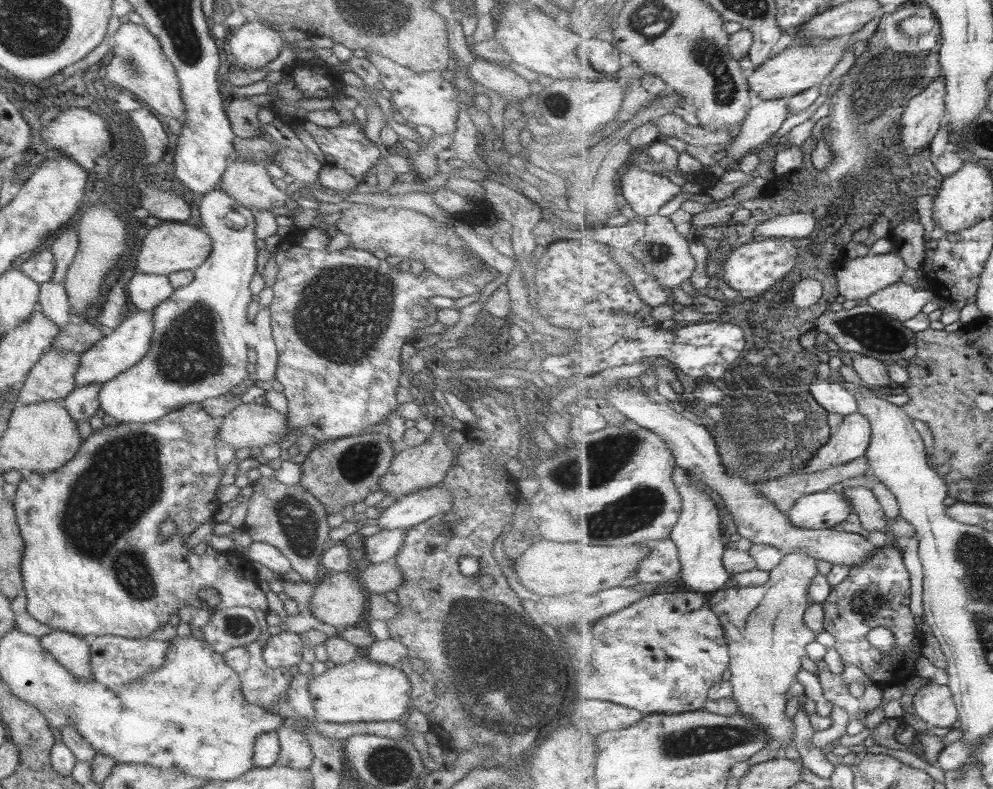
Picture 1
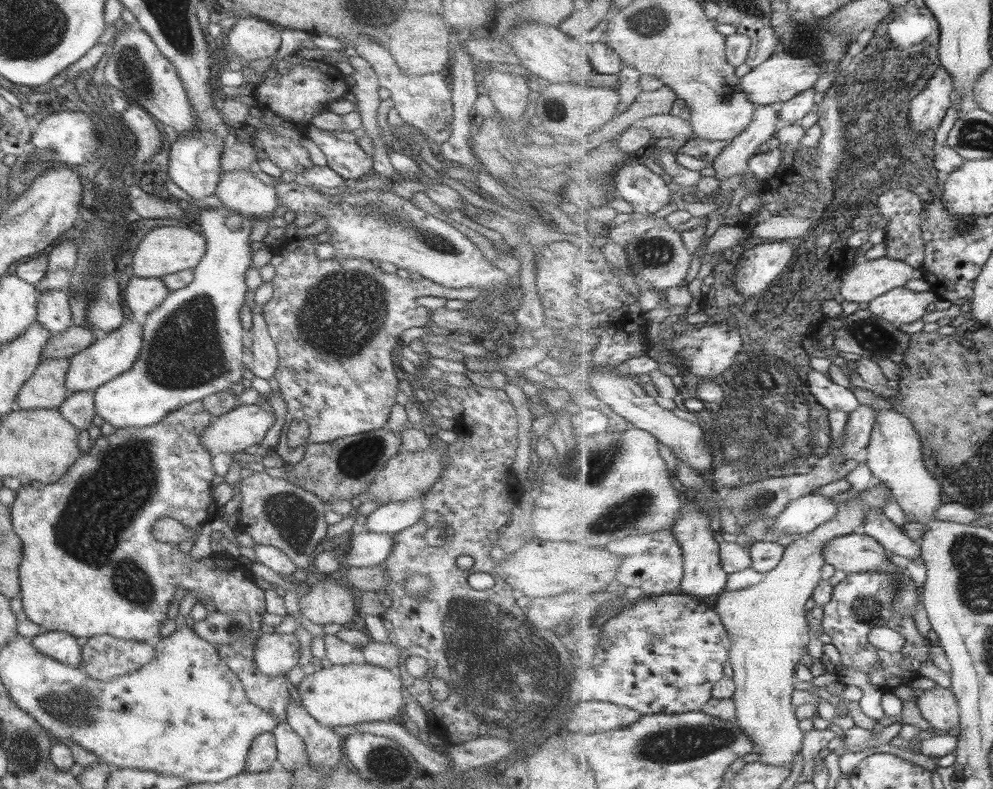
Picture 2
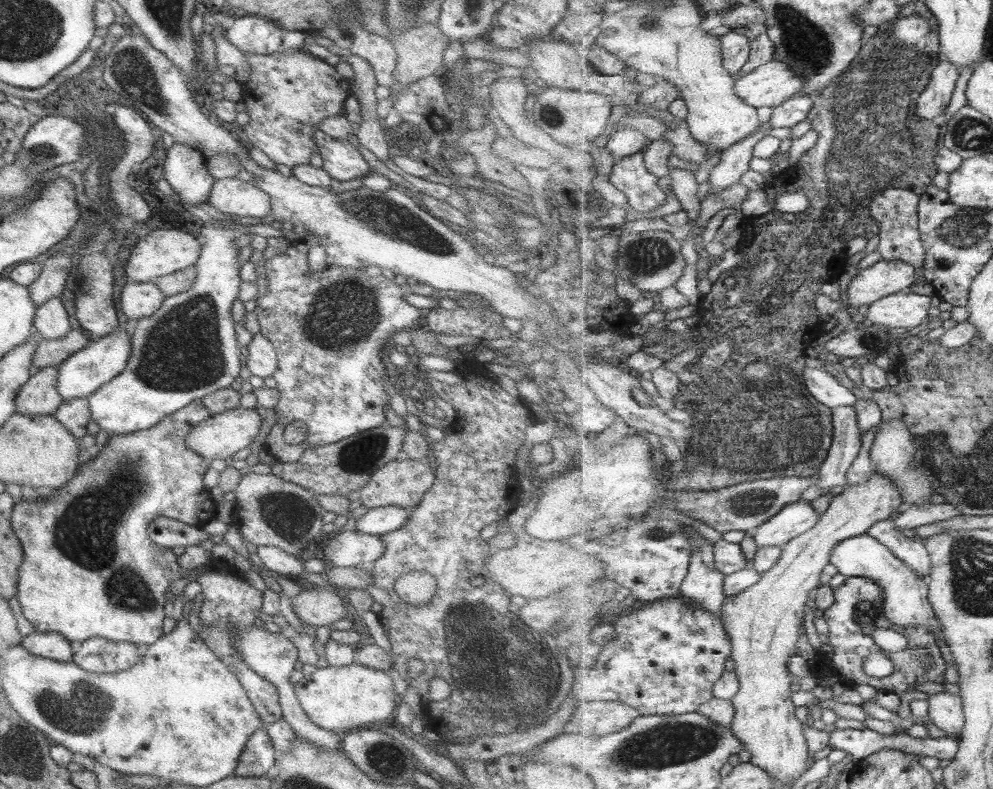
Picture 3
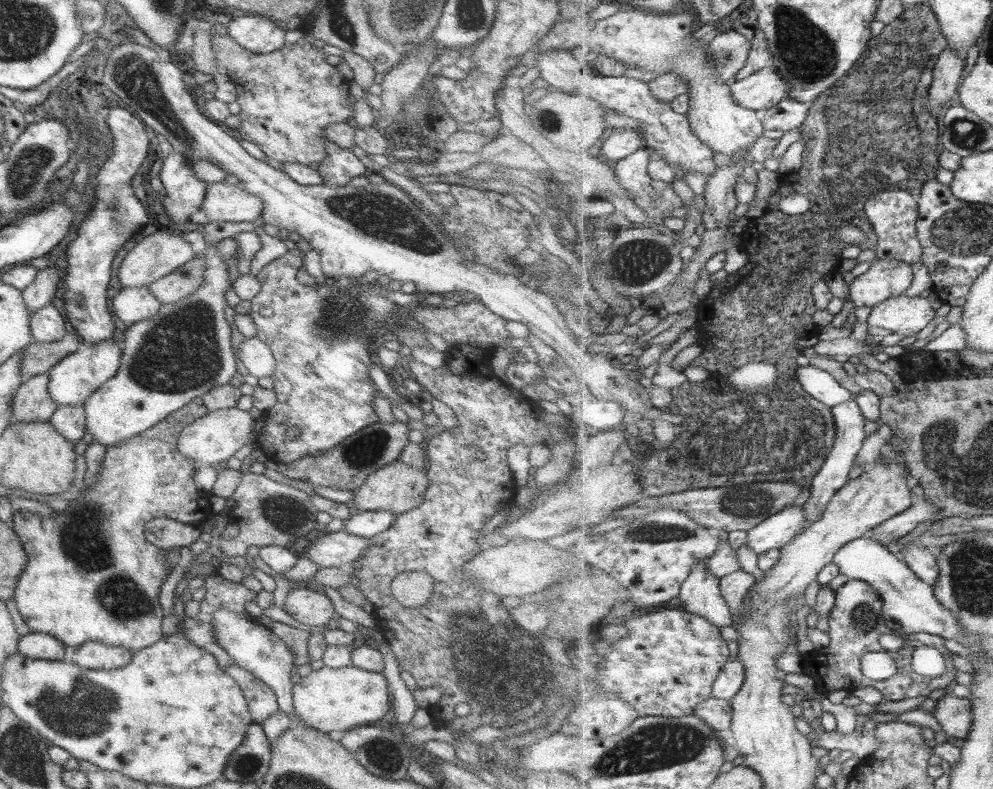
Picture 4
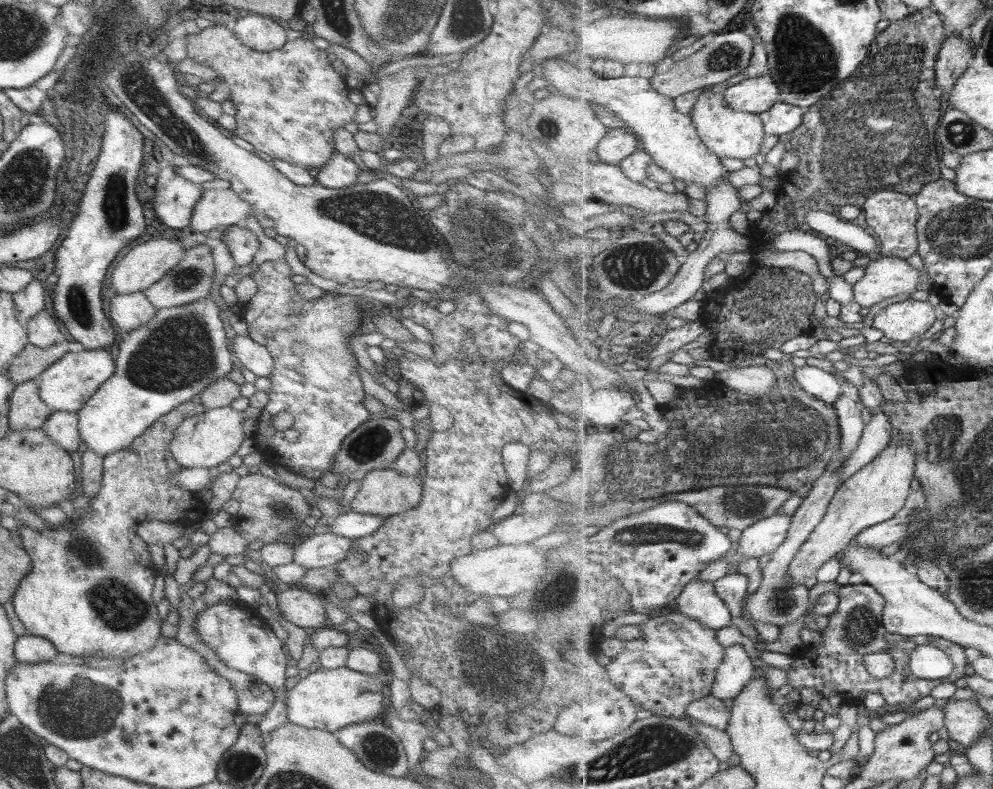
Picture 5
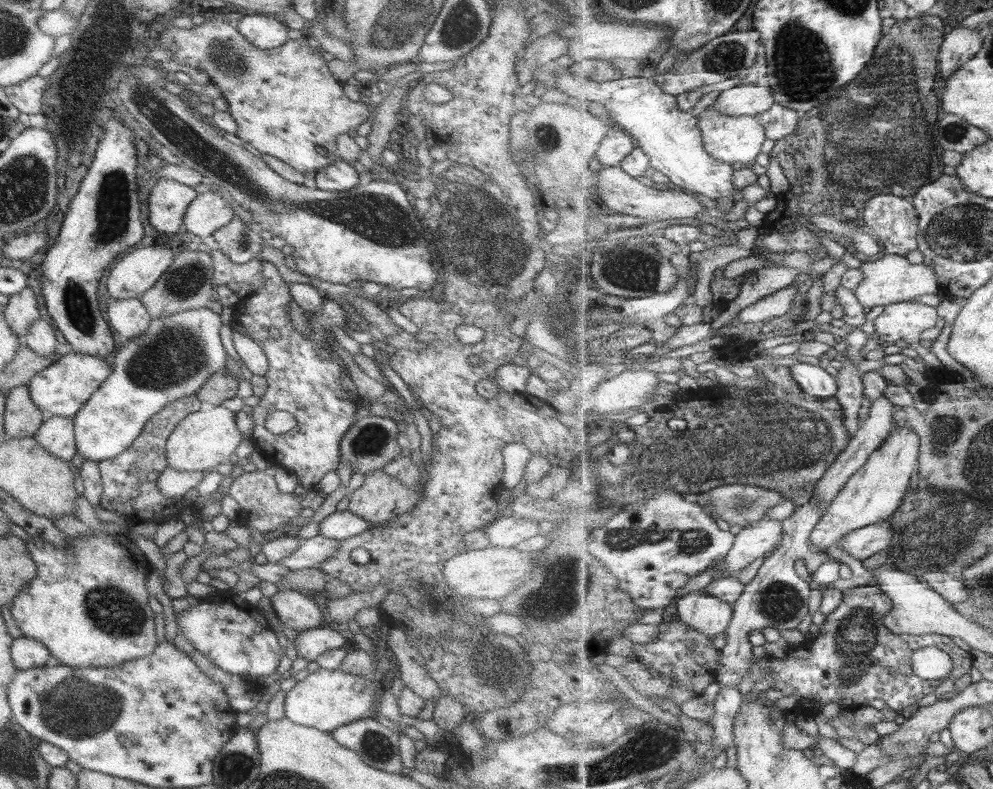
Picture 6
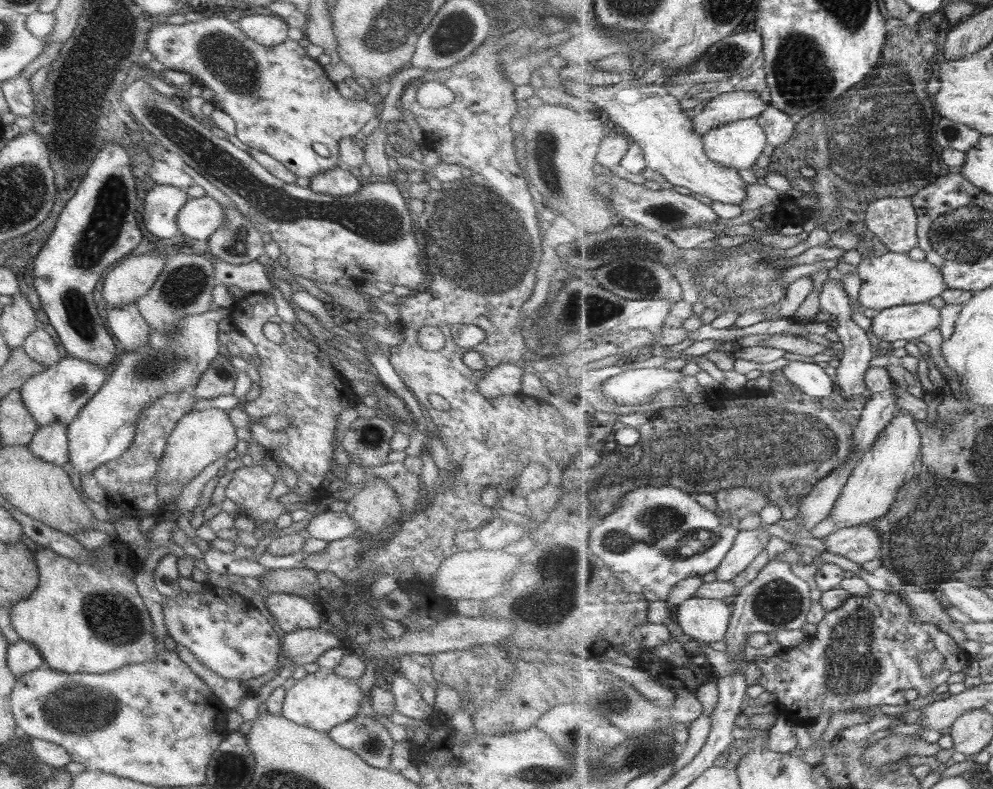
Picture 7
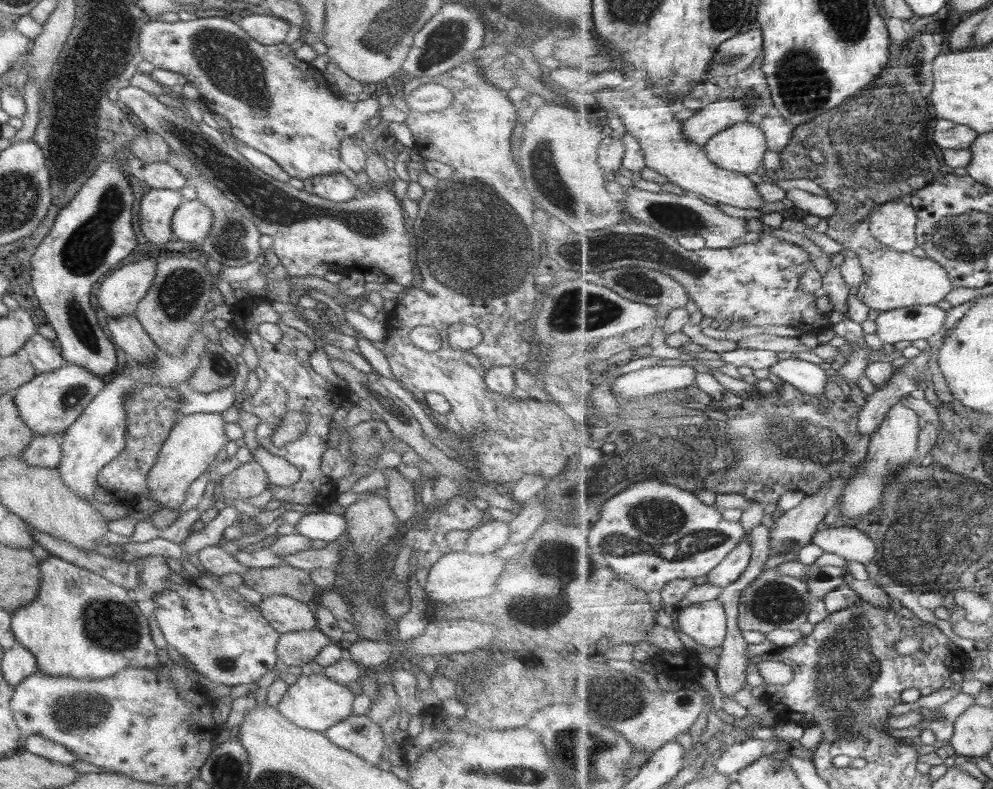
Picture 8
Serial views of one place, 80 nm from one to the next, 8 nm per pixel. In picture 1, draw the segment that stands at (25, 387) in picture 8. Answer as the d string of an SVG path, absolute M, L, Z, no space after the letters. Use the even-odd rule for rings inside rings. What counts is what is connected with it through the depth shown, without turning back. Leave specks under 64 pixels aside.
M151 311L129 314L110 335L103 336L89 350L79 353L79 364L74 374L75 386L107 382L137 362L147 352L151 343L151 314Z

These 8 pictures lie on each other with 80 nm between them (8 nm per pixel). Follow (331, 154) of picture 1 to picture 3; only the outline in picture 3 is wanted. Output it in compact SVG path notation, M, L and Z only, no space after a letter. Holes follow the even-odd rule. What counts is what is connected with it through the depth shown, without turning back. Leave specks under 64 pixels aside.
M316 131L312 139L316 152L321 156L321 168L335 183L362 178L372 172L359 151L347 139L337 140L323 135L321 131Z

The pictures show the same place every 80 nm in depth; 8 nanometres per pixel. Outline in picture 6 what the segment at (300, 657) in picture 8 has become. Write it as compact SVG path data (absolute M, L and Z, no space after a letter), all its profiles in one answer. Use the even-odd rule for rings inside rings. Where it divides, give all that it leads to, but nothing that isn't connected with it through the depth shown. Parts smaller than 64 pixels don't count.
M317 627L299 631L294 640L297 656L308 661L314 661L323 651L333 650L337 647L347 646L343 636L329 627Z

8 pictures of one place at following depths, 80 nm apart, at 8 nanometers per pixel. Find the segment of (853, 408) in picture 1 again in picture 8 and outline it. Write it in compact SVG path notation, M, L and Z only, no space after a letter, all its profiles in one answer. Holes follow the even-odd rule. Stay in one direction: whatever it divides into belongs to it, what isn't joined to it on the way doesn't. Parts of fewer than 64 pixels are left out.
M796 358L781 359L769 369L777 377L790 382L795 388L811 397L824 397L827 390L827 375L819 364Z

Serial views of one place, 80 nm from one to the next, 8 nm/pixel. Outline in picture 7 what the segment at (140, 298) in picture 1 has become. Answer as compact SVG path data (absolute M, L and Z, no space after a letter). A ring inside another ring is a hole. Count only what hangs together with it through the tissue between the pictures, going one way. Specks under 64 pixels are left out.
M134 304L107 310L105 324L111 329L112 339L119 342L124 351L147 346L150 328Z

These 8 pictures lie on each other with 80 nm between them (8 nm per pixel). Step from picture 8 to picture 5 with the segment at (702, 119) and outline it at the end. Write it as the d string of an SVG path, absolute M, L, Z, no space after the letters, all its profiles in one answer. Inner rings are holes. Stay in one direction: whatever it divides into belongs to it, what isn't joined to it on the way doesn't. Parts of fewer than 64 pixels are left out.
M770 74L742 80L724 91L731 108L758 115L775 106L781 93L782 88Z

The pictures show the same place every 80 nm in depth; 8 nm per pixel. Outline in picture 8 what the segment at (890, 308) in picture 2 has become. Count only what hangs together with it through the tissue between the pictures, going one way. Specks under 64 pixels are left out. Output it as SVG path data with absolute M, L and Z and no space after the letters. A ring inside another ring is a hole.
M907 306L880 313L875 322L879 328L877 336L882 343L893 345L901 341L926 341L940 330L944 330L947 311L941 310L939 306Z

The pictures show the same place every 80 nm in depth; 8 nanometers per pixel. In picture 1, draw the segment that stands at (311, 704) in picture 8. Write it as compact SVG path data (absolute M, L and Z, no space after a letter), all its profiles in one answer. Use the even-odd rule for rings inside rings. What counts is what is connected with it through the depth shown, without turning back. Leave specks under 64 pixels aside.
M355 658L345 664L334 665L321 675L308 677L308 693L313 710L316 712L315 721L330 723L352 722L400 722L410 709L410 682L396 666L387 666L367 658Z

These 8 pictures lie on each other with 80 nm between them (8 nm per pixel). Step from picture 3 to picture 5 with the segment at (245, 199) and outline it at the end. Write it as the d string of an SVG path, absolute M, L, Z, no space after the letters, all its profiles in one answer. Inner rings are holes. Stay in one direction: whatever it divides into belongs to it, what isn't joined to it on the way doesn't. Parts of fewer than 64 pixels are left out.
M214 189L201 191L199 200L192 210L189 228L193 232L206 235L218 226L240 224L252 215L250 206L240 199L231 189Z

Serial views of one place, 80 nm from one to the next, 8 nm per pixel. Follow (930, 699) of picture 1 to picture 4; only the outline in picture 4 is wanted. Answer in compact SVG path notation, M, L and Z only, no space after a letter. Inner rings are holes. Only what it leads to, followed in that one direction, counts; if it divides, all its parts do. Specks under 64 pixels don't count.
M943 695L937 700L933 716L942 731L953 741L963 742L969 738L972 727L972 704L970 699L955 695Z

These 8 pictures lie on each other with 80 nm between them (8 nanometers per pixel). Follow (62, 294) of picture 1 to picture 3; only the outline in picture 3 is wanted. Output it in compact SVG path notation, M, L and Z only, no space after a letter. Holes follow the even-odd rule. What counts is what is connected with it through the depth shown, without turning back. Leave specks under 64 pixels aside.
M49 298L36 306L31 328L43 340L55 340L65 336L70 330L69 316L61 304L61 298Z

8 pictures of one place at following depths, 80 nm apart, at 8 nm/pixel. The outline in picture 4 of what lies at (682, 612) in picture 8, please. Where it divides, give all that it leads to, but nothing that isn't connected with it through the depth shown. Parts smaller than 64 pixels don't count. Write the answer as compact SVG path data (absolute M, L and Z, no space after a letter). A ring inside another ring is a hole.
M699 559L683 583L681 607L703 615L717 626L733 626L729 603L722 595L721 579L710 571L709 559Z

